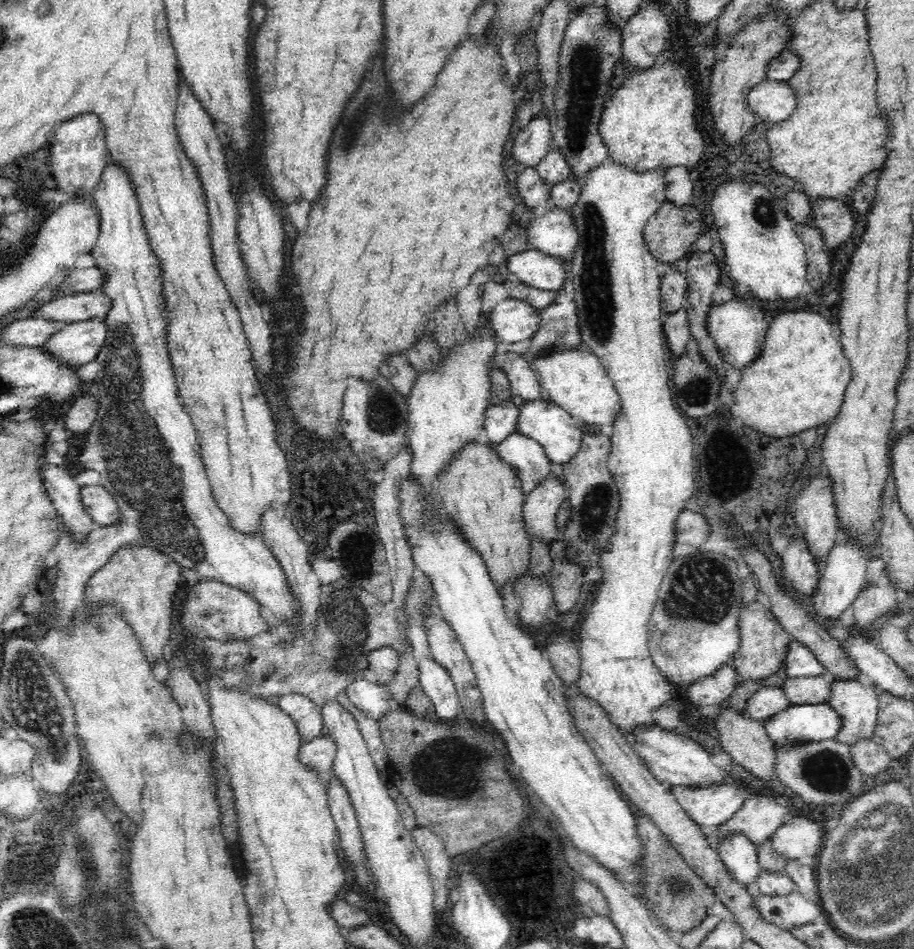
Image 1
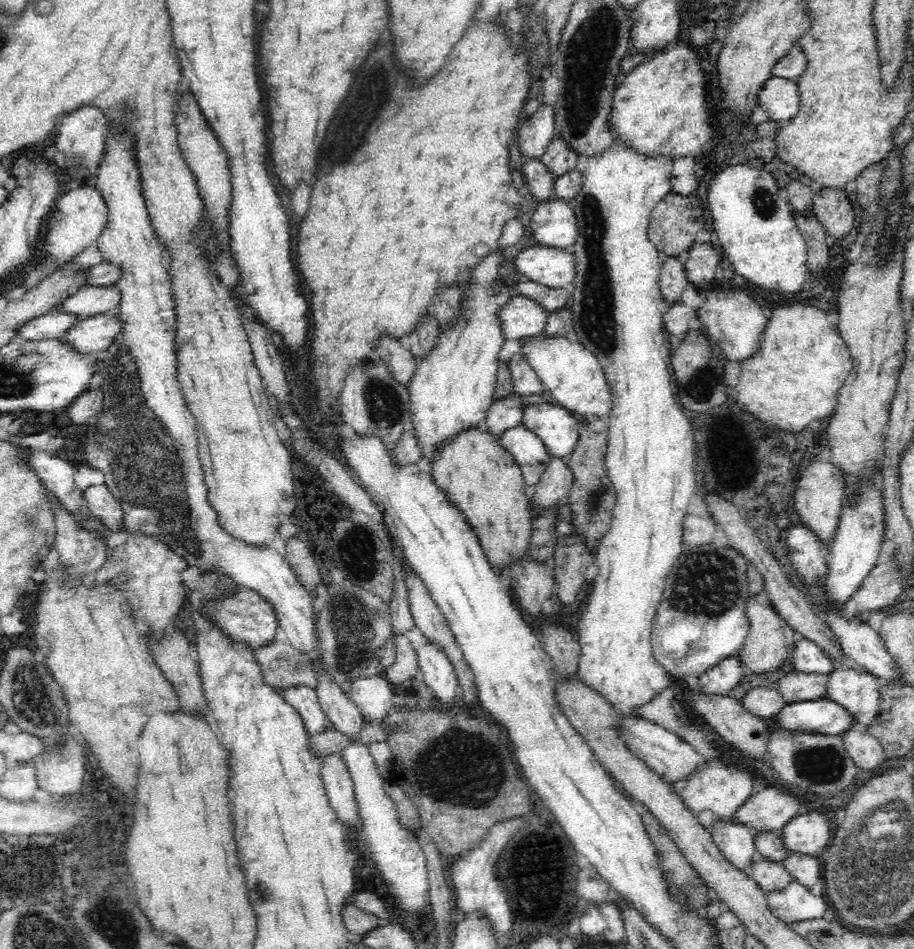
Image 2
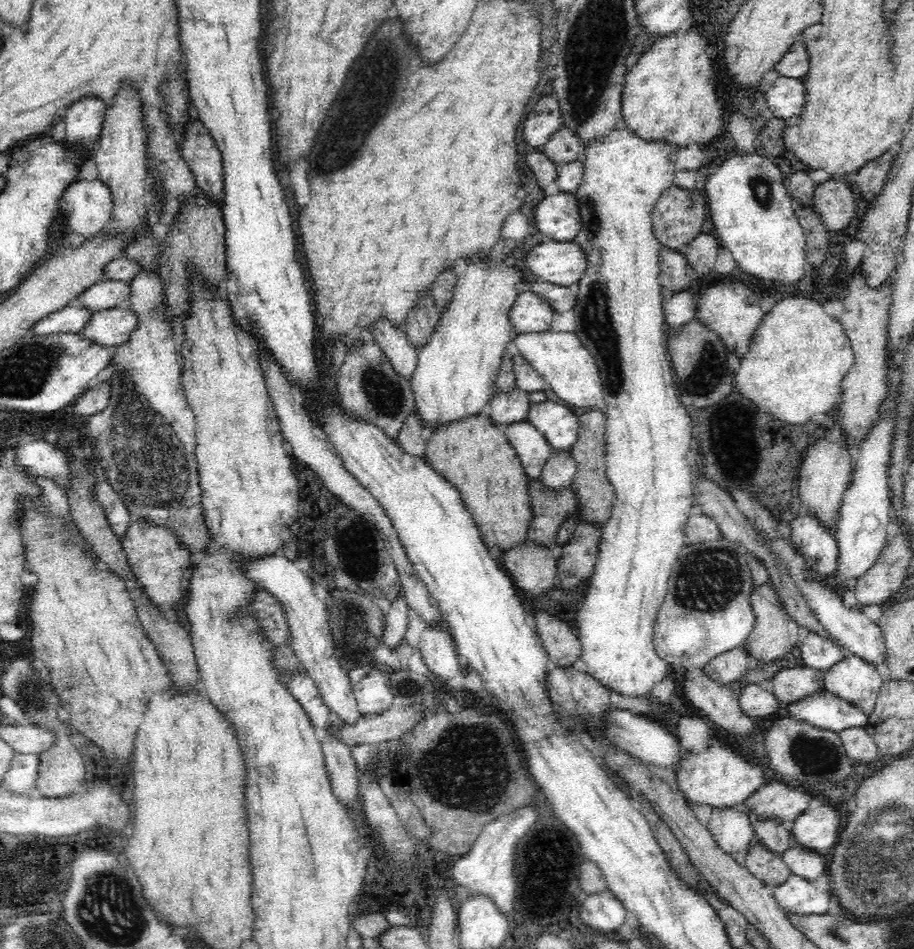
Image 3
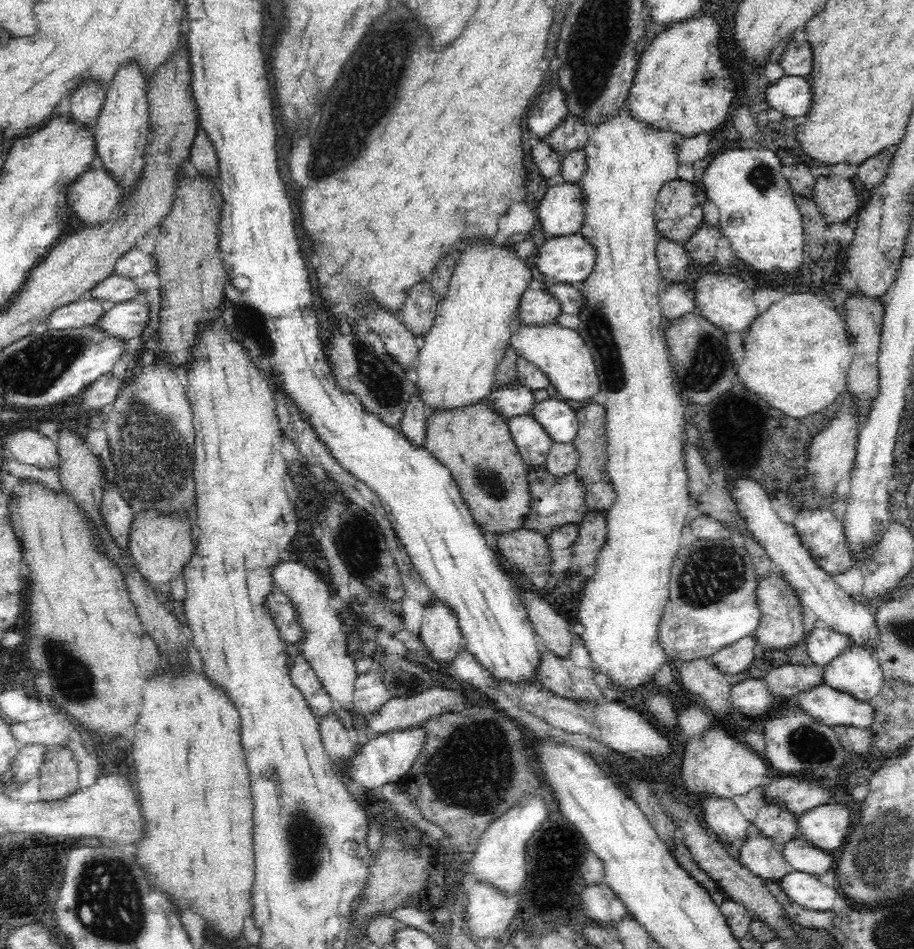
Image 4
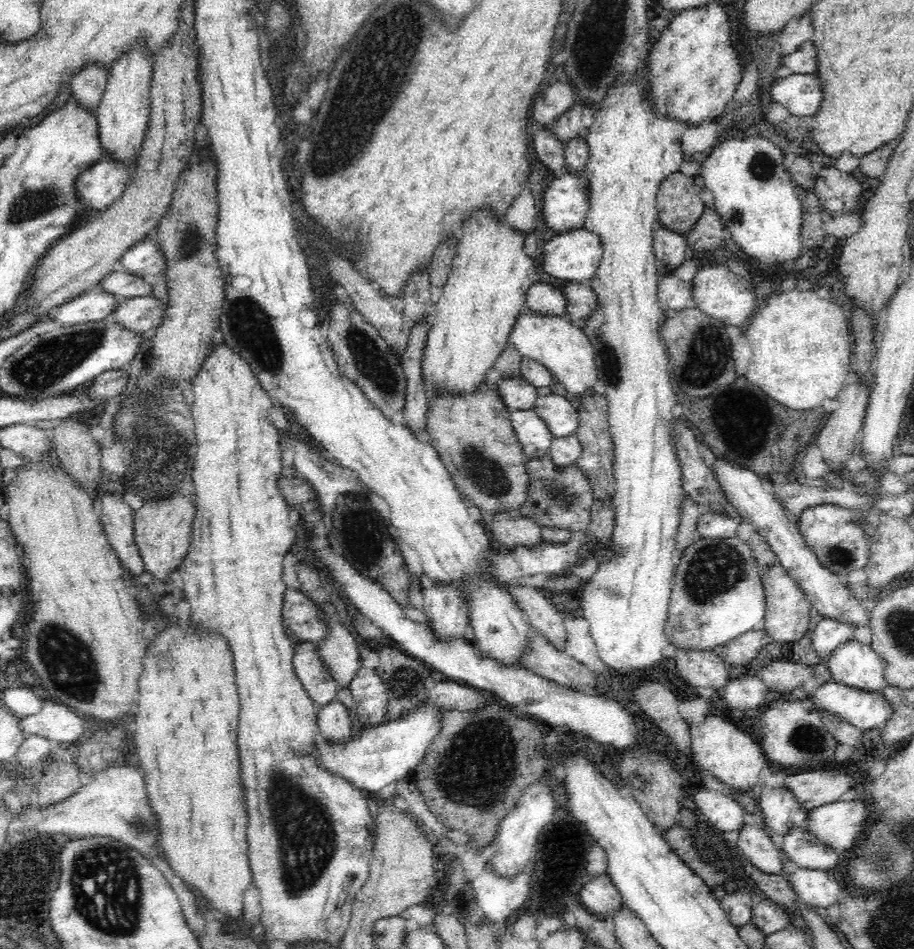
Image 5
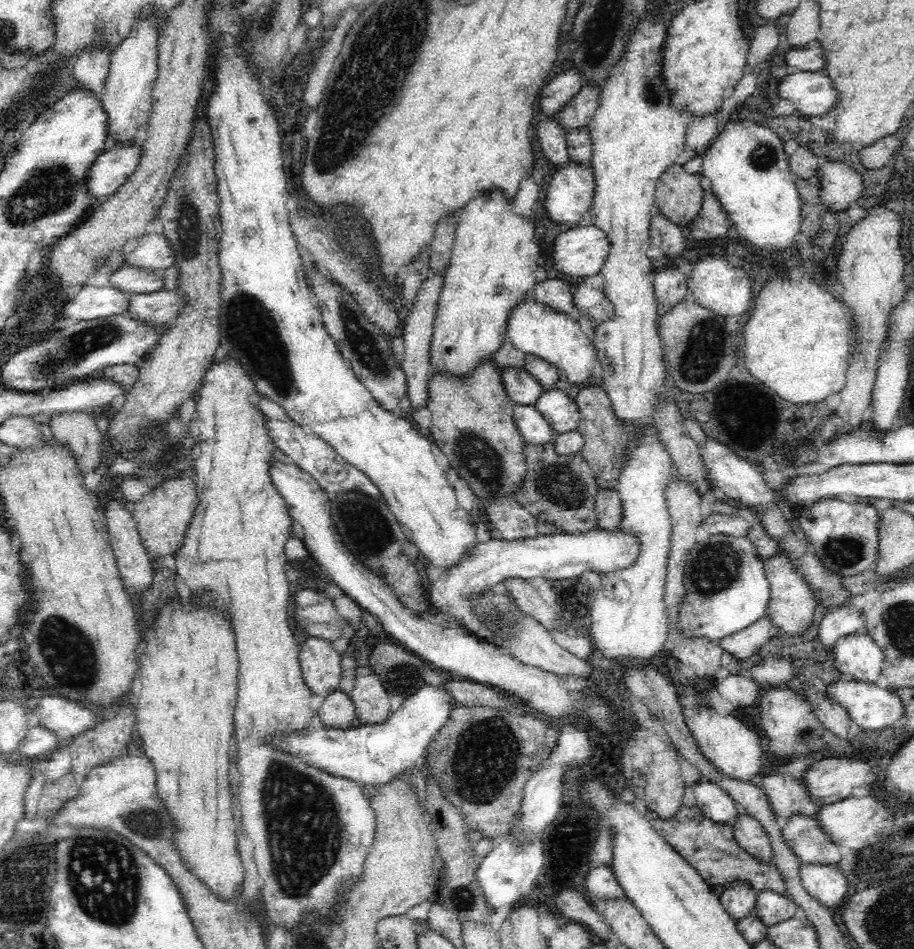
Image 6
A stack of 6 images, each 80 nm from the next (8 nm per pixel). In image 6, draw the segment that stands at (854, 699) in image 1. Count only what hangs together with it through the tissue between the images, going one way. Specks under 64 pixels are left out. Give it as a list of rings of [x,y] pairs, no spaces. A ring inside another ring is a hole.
[[[869,632],[841,636],[831,651],[834,666],[843,680],[876,682],[883,665],[883,650]]]

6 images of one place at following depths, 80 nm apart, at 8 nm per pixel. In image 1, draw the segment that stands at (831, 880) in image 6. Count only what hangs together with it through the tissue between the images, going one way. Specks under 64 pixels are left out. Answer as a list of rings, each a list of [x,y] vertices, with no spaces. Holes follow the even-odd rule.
[[[796,886],[783,895],[761,894],[754,903],[758,905],[758,911],[762,911],[762,915],[769,922],[788,931],[802,924],[810,924],[820,914],[825,914],[815,895],[812,900],[808,900],[802,896],[800,887]]]

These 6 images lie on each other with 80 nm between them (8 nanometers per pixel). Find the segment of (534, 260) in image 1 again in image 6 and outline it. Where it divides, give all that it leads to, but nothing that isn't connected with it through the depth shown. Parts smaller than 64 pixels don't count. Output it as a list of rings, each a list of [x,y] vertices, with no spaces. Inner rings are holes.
[[[596,225],[576,226],[561,232],[552,244],[552,266],[558,274],[585,278],[597,274],[608,262],[611,240]]]

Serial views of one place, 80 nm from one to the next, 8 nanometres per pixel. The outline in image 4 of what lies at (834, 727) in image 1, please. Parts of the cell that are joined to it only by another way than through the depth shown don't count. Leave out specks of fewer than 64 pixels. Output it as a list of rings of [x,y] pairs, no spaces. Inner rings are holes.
[[[826,682],[803,690],[798,695],[798,705],[821,723],[846,725],[855,730],[871,727],[878,714],[871,701],[856,698]]]

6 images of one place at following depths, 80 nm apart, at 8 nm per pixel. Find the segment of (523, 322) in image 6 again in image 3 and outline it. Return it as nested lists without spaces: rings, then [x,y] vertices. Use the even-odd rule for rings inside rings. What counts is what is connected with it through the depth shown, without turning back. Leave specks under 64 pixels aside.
[[[524,332],[514,338],[514,344],[527,362],[540,374],[558,398],[568,406],[600,409],[603,400],[602,378],[593,354],[583,347],[575,332]]]

